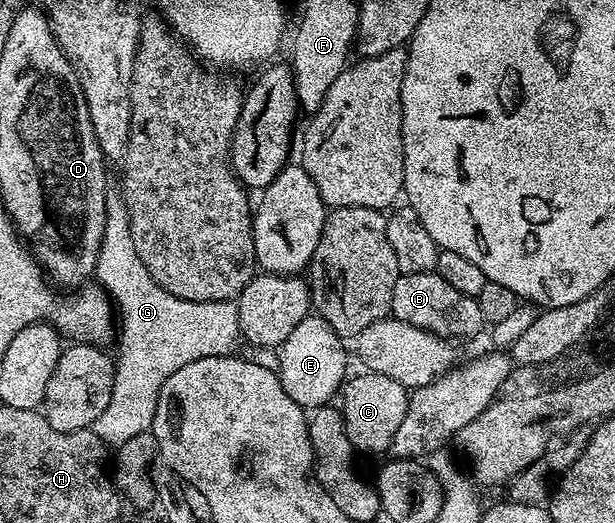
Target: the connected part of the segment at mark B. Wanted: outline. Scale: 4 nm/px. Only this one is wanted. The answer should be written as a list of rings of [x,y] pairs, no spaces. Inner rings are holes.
[[[435,271],[410,273],[401,275],[394,281],[394,297],[392,298],[391,318],[406,321],[406,325],[414,325],[418,329],[426,329],[435,335],[442,335],[449,341],[468,339],[486,327],[482,317],[482,309],[478,309],[475,298],[458,293],[454,285],[442,281]]]

